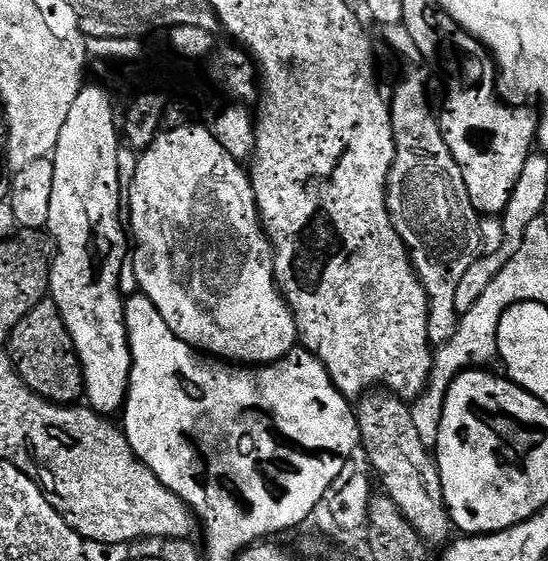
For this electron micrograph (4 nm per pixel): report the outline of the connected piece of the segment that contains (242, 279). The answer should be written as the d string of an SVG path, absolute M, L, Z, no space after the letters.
M186 124L182 128L177 130L168 130L161 133L160 137L156 139L156 143L153 144L149 150L143 151L139 155L139 162L137 164L137 176L134 182L130 186L130 212L131 212L131 225L130 234L136 237L136 246L134 242L134 249L130 254L130 270L136 273L136 282L138 285L139 293L144 297L149 298L154 304L154 308L158 308L158 312L162 316L162 320L166 320L166 324L170 328L170 332L174 332L174 336L178 336L182 339L187 346L192 346L196 350L200 351L205 356L211 356L217 360L223 360L229 364L271 364L276 362L279 358L286 357L291 350L297 349L298 339L296 337L296 321L292 315L292 309L286 305L284 297L280 294L280 289L276 287L276 269L274 268L274 255L272 255L272 244L268 240L267 234L264 233L264 223L260 221L260 209L256 207L256 197L254 196L254 188L252 187L252 180L247 169L244 170L241 163L234 156L230 156L230 152L226 152L226 148L222 148L222 144L218 144L218 140L212 134L211 129L205 128L204 130L197 124Z

